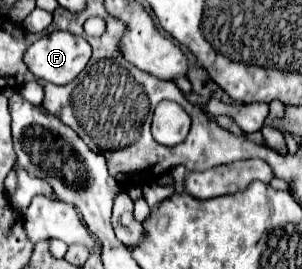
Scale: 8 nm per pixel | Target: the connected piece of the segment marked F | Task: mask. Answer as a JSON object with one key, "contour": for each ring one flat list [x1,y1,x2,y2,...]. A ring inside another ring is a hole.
{"contour":[[52,32,28,46,28,50,24,52,24,64,40,80,46,80,52,84,68,84,84,70,84,66,90,60,90,54,92,54,92,48,84,36,74,36,70,32]]}

